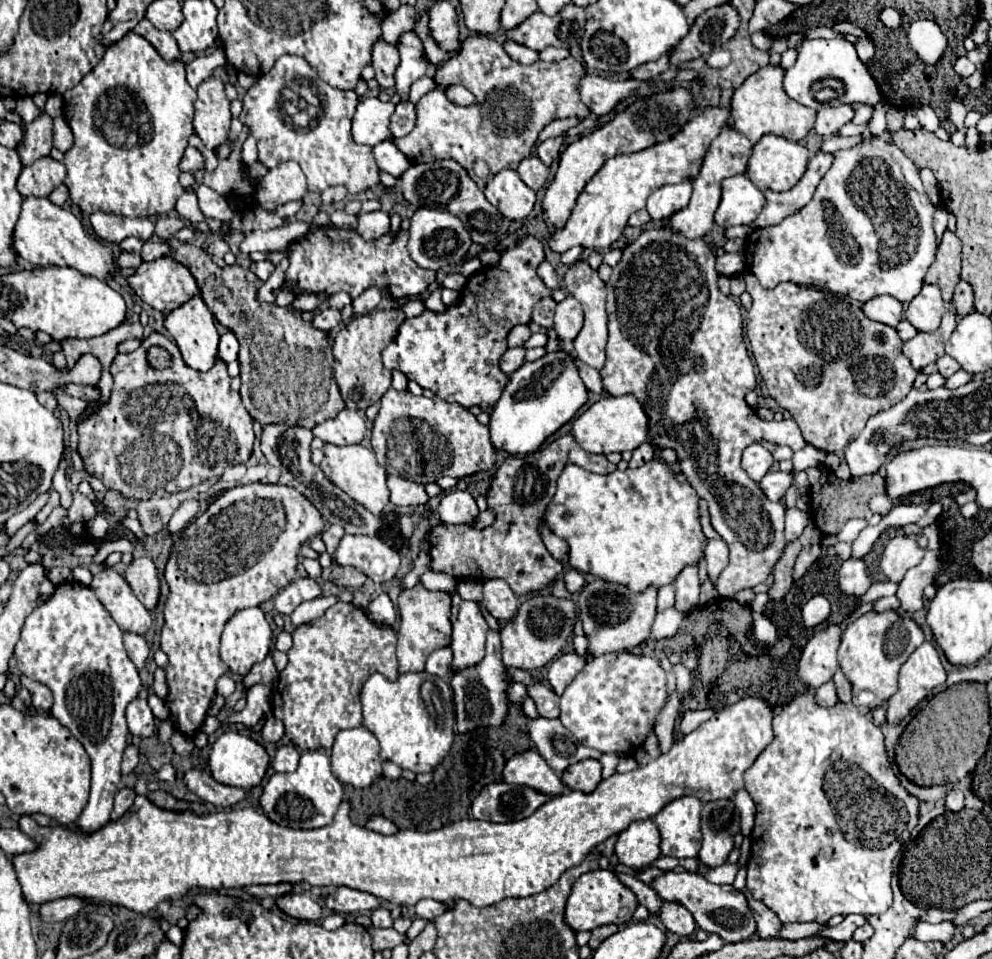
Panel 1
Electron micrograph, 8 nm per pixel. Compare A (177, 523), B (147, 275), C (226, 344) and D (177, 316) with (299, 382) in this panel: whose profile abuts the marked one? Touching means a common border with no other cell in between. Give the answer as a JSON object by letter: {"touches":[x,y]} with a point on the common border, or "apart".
{"A":"apart","B":{"touches":[192,274]},"C":{"touches":[237,341]},"D":{"touches":[207,307]}}

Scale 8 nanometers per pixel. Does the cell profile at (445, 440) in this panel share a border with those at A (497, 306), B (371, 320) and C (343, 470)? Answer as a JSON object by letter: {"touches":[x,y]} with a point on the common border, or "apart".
{"A":{"touches":[451,402]},"B":{"touches":[383,395]},"C":{"touches":[377,461]}}

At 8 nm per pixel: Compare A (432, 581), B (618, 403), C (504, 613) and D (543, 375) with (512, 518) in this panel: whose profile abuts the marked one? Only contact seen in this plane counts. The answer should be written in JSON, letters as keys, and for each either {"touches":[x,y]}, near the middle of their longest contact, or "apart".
{"A":{"touches":[444,572]},"B":{"touches":[583,447]},"C":{"touches":[505,581]},"D":{"touches":[525,455]}}

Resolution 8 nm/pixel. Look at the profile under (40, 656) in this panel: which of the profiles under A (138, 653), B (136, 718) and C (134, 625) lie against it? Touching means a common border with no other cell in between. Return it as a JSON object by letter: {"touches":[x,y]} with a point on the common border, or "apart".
{"A":{"touches":[127,652]},"B":{"touches":[125,716]},"C":{"touches":[105,608]}}

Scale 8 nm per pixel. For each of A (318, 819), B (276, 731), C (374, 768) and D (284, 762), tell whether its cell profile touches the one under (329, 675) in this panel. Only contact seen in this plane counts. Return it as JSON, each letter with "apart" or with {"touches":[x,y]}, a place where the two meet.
{"A":{"touches":[315,749]},"B":{"touches":[281,721]},"C":{"touches":[340,731]},"D":{"touches":[294,745]}}

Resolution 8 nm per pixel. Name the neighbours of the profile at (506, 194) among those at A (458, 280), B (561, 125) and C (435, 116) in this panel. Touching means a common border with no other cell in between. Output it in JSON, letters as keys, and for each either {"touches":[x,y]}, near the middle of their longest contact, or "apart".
{"A":"apart","B":"apart","C":{"touches":[501,170]}}

